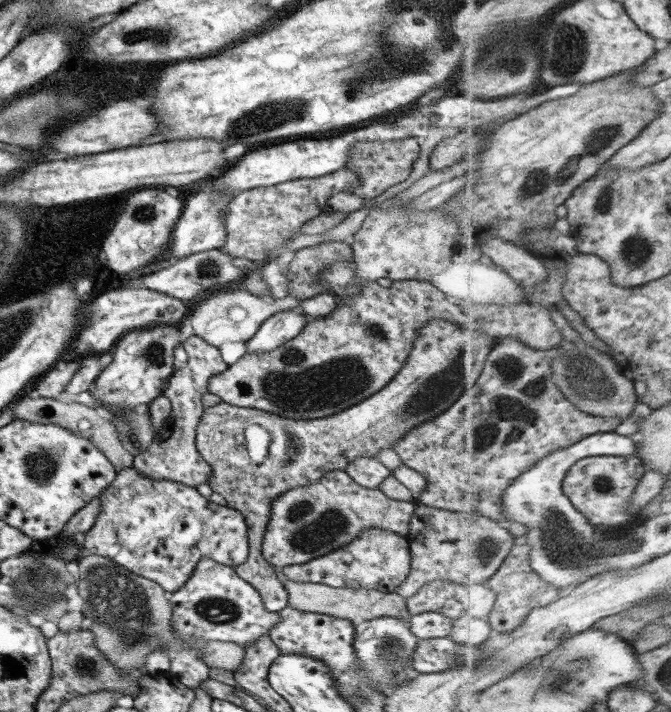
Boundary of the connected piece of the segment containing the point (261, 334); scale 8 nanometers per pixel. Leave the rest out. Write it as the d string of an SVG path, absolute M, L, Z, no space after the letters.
M280 311L267 318L250 340L247 340L248 353L262 354L282 346L292 340L306 326L311 318L303 313Z

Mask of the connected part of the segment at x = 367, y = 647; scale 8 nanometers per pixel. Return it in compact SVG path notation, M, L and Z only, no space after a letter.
M381 616L372 620L365 620L355 625L354 652L359 658L358 668L364 669L366 658L384 658L384 674L390 674L392 682L390 684L370 684L378 687L384 696L392 696L393 690L404 681L414 677L418 672L411 664L411 656L416 648L419 638L410 632L408 620L392 618L391 616Z

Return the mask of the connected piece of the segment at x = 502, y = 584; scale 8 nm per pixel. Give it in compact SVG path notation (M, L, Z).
M528 542L525 545L516 545L501 570L486 585L497 592L497 603L489 616L495 633L511 633L526 622L533 610L548 606L568 594L564 588L548 583L537 573L533 567L532 555L533 548Z

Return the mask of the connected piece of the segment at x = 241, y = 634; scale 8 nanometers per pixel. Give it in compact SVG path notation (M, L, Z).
M207 556L198 561L192 576L182 588L169 594L168 600L173 608L171 625L175 637L183 644L182 650L172 654L169 672L178 676L182 684L193 689L209 677L209 668L198 654L209 640L250 644L269 634L270 629L281 619L277 612L265 609L261 594L247 580L239 577L233 567L220 564Z

